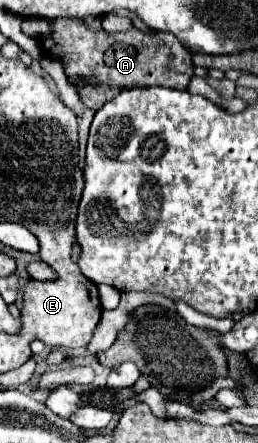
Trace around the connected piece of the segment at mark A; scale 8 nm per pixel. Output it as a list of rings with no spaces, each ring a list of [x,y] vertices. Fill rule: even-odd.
[[[52,19],[48,21],[52,31],[50,35],[40,39],[40,47],[44,57],[56,59],[62,63],[64,73],[68,79],[78,79],[84,83],[82,89],[78,89],[78,97],[80,103],[90,107],[90,109],[98,109],[102,107],[106,101],[117,97],[120,91],[124,89],[134,89],[134,87],[152,87],[152,85],[162,85],[162,87],[172,87],[172,89],[186,89],[190,79],[194,77],[194,63],[192,63],[192,53],[182,47],[182,43],[166,31],[140,31],[136,27],[124,31],[124,33],[108,33],[104,29],[100,31],[92,31],[84,19]]]

